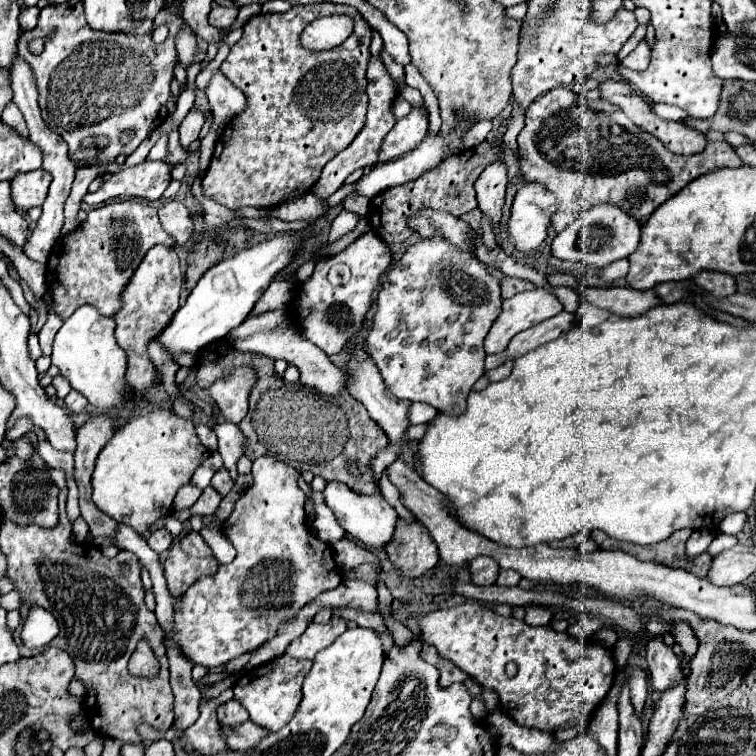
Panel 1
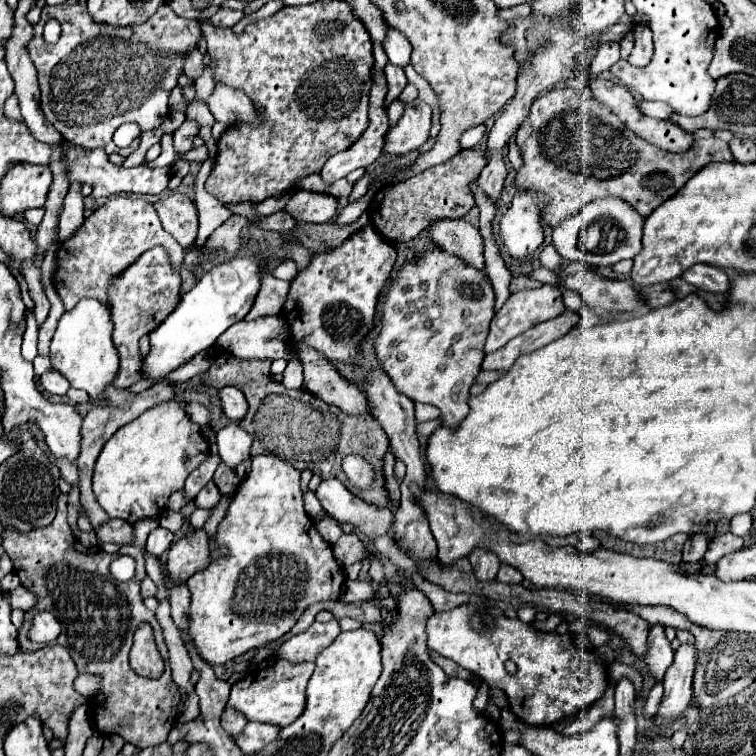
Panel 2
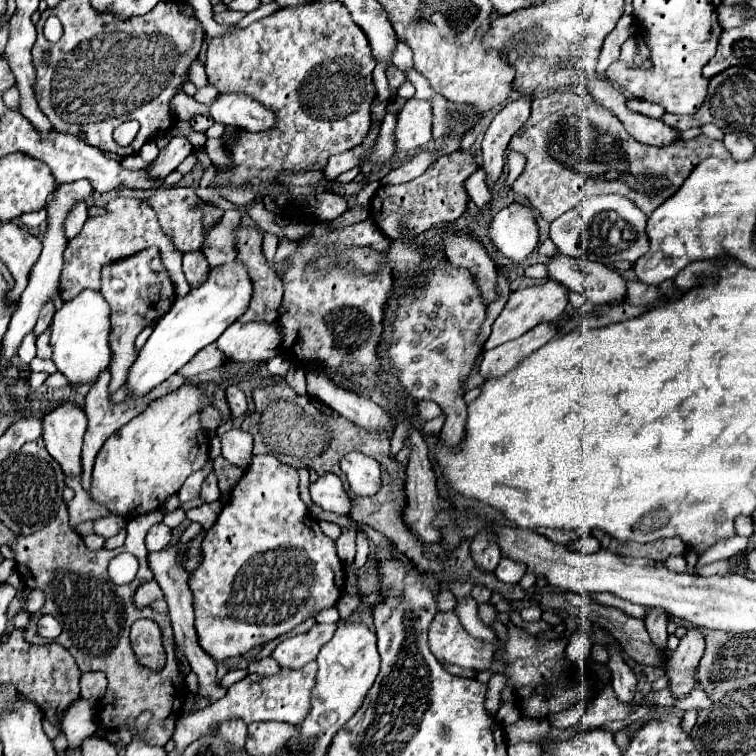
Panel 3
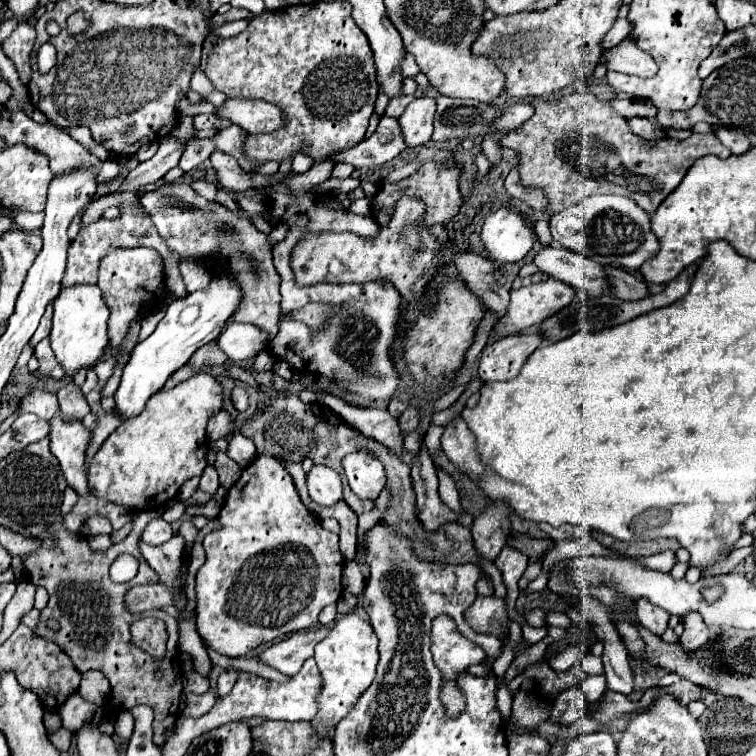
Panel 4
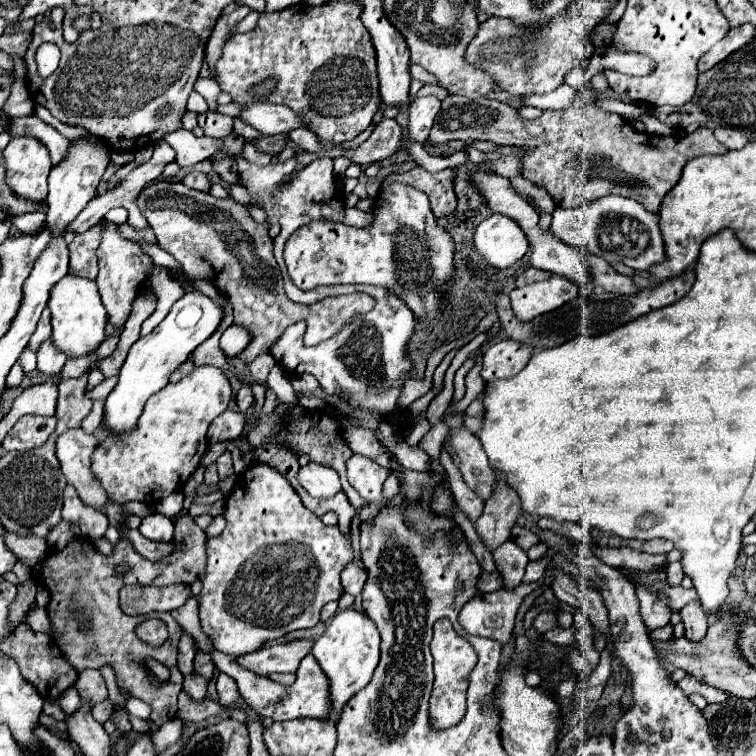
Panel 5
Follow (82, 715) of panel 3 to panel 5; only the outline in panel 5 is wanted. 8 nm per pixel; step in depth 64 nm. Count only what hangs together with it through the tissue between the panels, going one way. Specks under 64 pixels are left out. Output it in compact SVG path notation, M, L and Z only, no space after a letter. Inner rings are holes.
M70 688L70 690L66 690L62 696L60 696L60 708L62 708L62 712L66 714L66 716L72 716L74 712L78 712L80 710L80 696L78 696L78 692L76 692L76 688Z

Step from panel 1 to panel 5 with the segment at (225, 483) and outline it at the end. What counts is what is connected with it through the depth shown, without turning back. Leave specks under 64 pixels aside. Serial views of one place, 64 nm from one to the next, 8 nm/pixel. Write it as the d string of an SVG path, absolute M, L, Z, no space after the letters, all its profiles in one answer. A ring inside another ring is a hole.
M224 452L222 456L218 456L216 466L218 466L220 480L226 480L228 476L232 476L232 474L234 474L234 466L232 466L232 454L230 454L230 452Z

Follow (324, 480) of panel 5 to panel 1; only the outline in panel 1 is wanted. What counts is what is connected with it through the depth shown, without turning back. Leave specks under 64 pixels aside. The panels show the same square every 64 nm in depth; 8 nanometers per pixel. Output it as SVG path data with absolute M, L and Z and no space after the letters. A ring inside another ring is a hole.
M328 482L326 490L324 490L324 498L326 504L332 508L332 512L336 514L340 526L360 544L368 546L368 550L374 548L386 548L392 540L394 540L394 532L396 532L396 522L398 522L398 512L384 500L384 496L372 494L372 496L364 496L364 494L356 494L352 492L346 484L342 482Z

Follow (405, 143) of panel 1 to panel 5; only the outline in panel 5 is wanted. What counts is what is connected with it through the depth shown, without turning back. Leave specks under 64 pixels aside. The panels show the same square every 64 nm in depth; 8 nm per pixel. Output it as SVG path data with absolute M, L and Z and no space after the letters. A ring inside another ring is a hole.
M436 96L414 98L408 108L408 136L414 142L424 144L428 140L434 118L440 110L440 100Z

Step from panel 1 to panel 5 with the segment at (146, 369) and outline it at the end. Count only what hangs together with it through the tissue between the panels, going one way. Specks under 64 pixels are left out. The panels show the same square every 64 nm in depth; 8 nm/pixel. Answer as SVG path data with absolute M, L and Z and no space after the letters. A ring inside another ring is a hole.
M104 222L102 244L98 248L98 260L100 260L100 272L98 272L96 284L100 288L102 302L108 310L108 320L112 324L124 324L132 312L132 302L142 290L146 290L146 282L148 282L154 262L142 250L140 244L130 244L128 240L122 240L122 236L118 236L118 226L112 222ZM118 376L106 378L106 380L104 380L102 384L98 384L94 390L86 392L86 396L88 396L88 398L92 398L92 400L106 400L106 396L108 396L108 394L114 390L116 382L118 382Z

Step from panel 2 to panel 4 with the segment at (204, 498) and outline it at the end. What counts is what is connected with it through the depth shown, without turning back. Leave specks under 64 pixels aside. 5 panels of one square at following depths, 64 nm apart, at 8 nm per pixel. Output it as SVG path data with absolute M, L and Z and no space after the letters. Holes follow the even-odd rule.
M206 466L206 470L204 470L204 474L202 474L202 480L200 480L200 490L204 490L204 492L208 492L210 496L214 496L216 494L216 490L218 490L218 474L216 474L216 470L212 468L212 466Z

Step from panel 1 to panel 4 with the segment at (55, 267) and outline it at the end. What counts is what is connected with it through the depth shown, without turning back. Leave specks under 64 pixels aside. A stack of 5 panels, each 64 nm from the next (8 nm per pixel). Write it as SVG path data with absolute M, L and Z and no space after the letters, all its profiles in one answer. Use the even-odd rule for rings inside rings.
M120 204L118 210L120 210L118 218L114 218L114 220L100 218L98 222L92 222L88 226L84 226L78 232L78 236L70 242L68 266L66 266L66 274L62 278L62 286L66 288L66 286L74 286L74 284L96 284L98 266L100 266L100 260L106 256L108 248L138 248L138 246L146 246L146 248L154 248L160 254L164 265L166 286L178 298L186 296L188 292L186 292L186 286L184 286L180 270L178 270L180 258L176 256L176 252L172 252L166 246L166 242L162 240L162 236L156 230L156 226L152 224L150 214L144 210L144 206L142 204Z

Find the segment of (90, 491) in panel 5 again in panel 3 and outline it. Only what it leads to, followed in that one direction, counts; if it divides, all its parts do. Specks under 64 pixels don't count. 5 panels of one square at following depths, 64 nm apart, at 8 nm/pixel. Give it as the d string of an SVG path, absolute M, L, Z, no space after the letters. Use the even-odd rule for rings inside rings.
M72 404L54 406L42 418L46 450L70 476L80 476L82 436L86 432L86 416Z

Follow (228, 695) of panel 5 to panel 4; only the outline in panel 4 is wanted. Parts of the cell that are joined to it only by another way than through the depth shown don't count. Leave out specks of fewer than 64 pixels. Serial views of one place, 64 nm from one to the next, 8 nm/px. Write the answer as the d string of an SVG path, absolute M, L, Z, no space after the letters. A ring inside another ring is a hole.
M222 672L218 678L218 696L226 696L230 688L236 684L236 674L234 672Z

